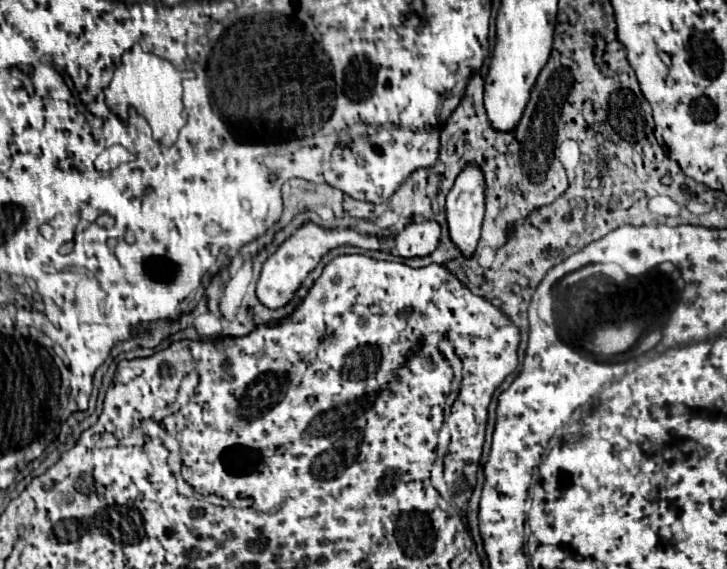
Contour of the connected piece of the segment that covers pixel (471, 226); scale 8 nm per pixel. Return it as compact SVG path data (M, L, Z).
M466 163L466 167L456 177L456 183L446 197L446 215L448 215L450 237L464 255L472 255L476 249L476 243L480 239L480 227L482 227L482 219L484 219L484 191L486 191L486 185L484 185L484 173L482 173L480 165Z

